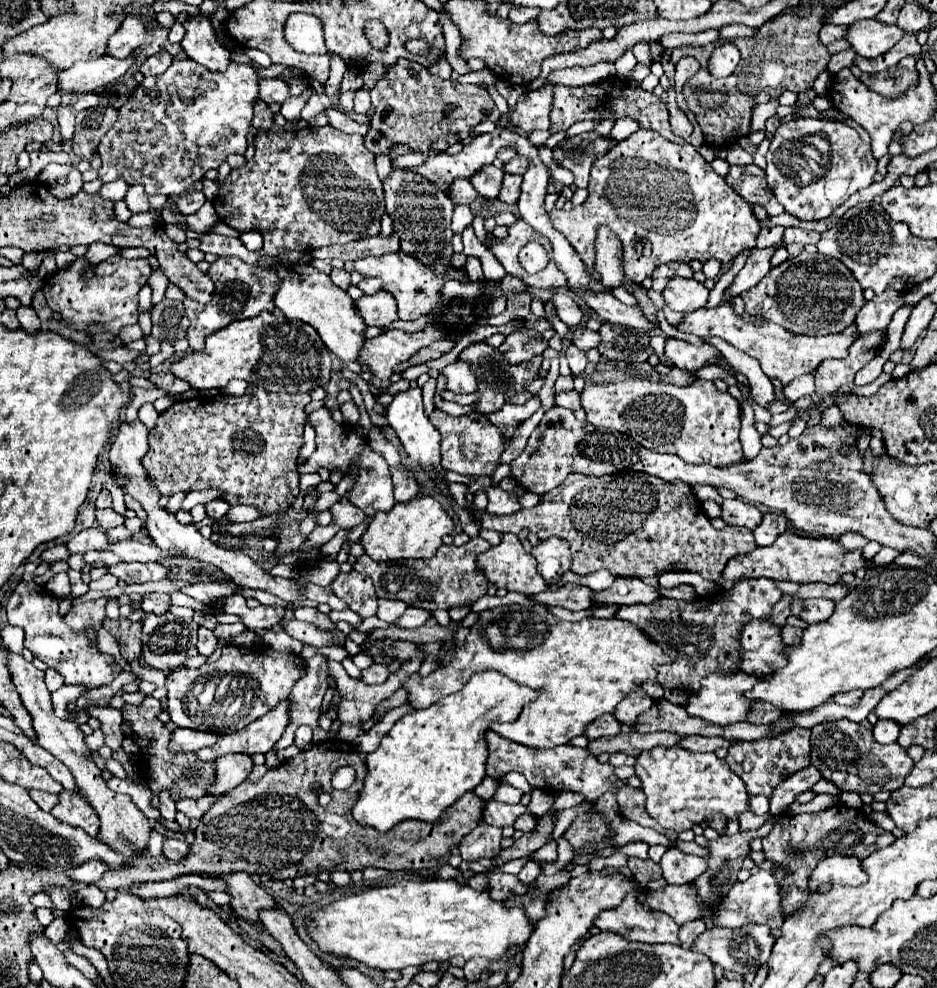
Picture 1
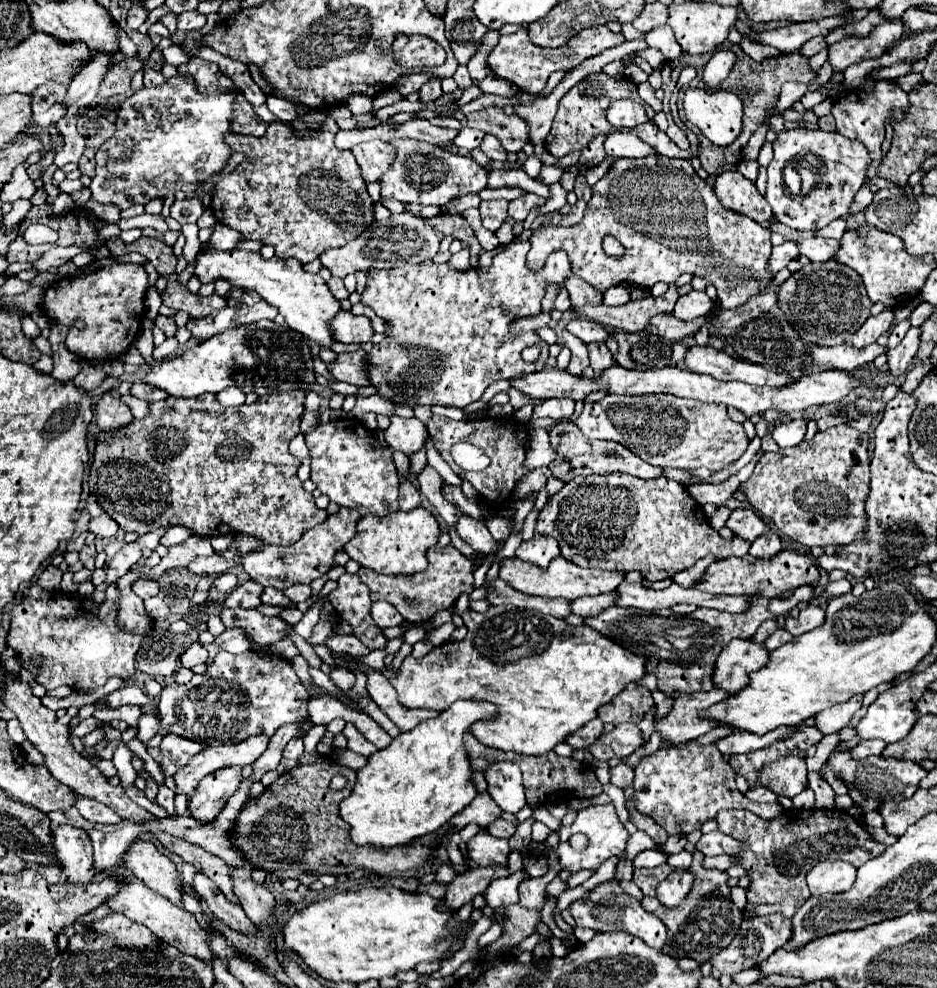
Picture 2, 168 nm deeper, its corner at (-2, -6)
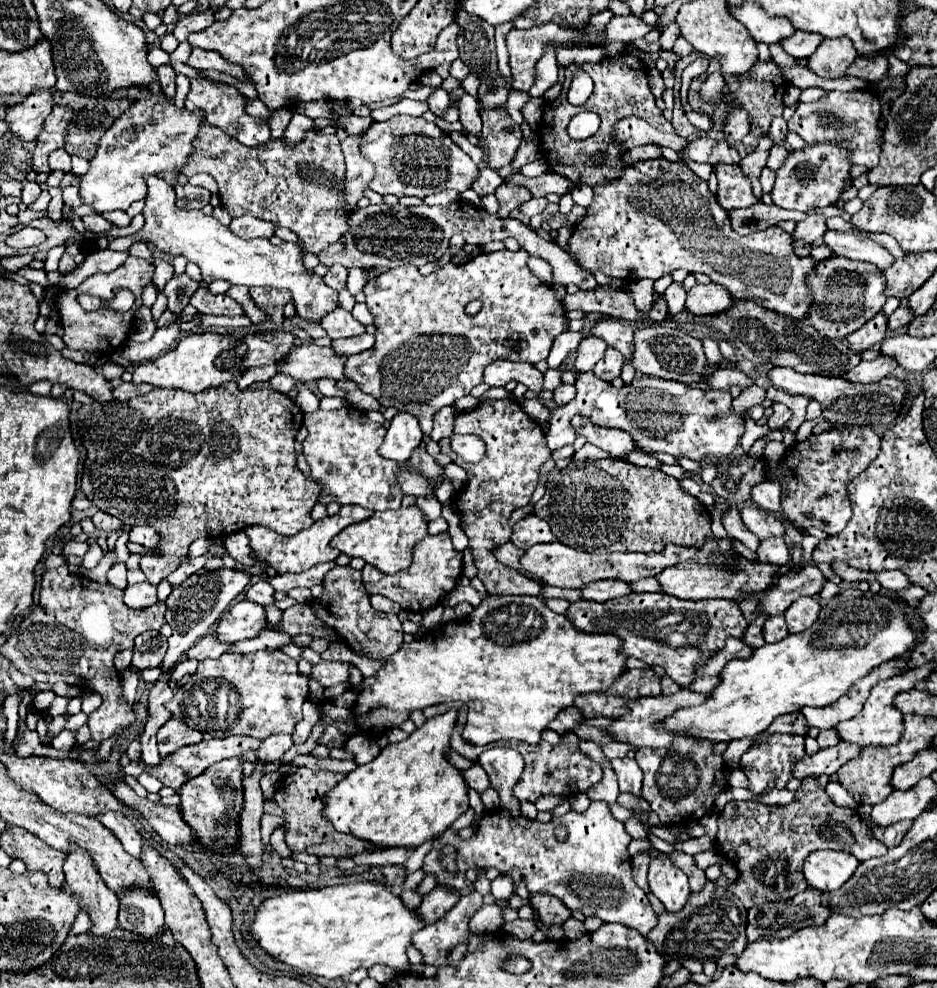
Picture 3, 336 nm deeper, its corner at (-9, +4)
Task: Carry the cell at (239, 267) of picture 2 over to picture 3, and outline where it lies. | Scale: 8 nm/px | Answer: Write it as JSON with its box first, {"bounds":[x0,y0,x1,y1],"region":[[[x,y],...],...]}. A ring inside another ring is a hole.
{"bounds":[132,176,338,324],"region":[[[146,176],[146,184],[148,184],[148,196],[146,196],[146,206],[142,210],[144,218],[146,218],[146,224],[144,224],[144,228],[140,232],[132,234],[136,242],[138,240],[140,242],[150,242],[158,250],[162,250],[166,254],[172,254],[172,256],[182,254],[186,260],[190,260],[190,262],[194,262],[194,264],[200,266],[204,282],[226,280],[230,284],[244,284],[248,288],[252,288],[252,286],[286,288],[286,290],[292,292],[292,300],[294,300],[298,316],[304,322],[310,322],[310,324],[318,324],[328,312],[332,312],[338,306],[338,294],[332,288],[328,288],[320,276],[316,276],[312,270],[304,268],[304,264],[302,264],[302,248],[298,244],[294,244],[294,242],[282,242],[280,246],[274,246],[268,238],[242,240],[236,234],[232,234],[228,226],[222,226],[216,218],[202,214],[202,210],[188,210],[188,212],[180,210],[174,204],[174,188],[168,182],[164,182],[162,178],[158,178],[158,176]]]}

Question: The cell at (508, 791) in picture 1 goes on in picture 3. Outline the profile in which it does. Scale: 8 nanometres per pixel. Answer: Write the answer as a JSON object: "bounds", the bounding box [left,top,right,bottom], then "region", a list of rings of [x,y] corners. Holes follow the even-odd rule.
{"bounds":[422,748,658,934],"region":[[[490,748],[482,752],[478,764],[486,770],[502,804],[480,820],[478,834],[470,840],[460,840],[456,832],[446,830],[438,842],[434,842],[432,852],[424,858],[422,870],[426,874],[436,874],[438,884],[442,886],[450,886],[460,894],[470,894],[474,892],[474,884],[466,878],[468,868],[494,866],[500,872],[520,868],[530,894],[552,894],[570,910],[580,910],[584,916],[596,916],[602,922],[620,922],[642,934],[648,934],[658,924],[658,914],[646,900],[646,892],[632,880],[630,856],[626,852],[632,836],[626,832],[624,822],[612,816],[606,802],[590,802],[588,810],[582,814],[570,810],[560,818],[552,818],[548,824],[540,824],[538,820],[528,820],[520,814],[520,802],[512,793],[524,768],[519,752],[512,748]],[[556,826],[566,826],[566,840],[560,842],[556,838]],[[444,846],[456,848],[456,872],[448,872],[440,862]]]}

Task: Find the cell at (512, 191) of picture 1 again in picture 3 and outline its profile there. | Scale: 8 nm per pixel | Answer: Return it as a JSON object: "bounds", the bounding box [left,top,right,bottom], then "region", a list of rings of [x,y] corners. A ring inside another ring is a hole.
{"bounds":[520,198,548,218],"region":[[[530,198],[528,202],[524,202],[524,204],[520,206],[520,212],[522,212],[524,216],[532,218],[532,216],[540,214],[540,212],[544,210],[544,206],[546,206],[546,204],[548,204],[548,200],[546,200],[546,198]]]}

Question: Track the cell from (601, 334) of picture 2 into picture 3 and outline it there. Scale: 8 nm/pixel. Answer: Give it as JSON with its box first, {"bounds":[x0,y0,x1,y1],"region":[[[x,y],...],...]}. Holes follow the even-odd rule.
{"bounds":[592,318,634,358],"region":[[[608,318],[608,320],[600,320],[592,326],[592,334],[602,338],[608,346],[614,346],[618,348],[626,358],[632,358],[632,350],[634,350],[634,344],[632,344],[632,326],[628,324],[622,324],[622,320],[614,320],[614,318]]]}

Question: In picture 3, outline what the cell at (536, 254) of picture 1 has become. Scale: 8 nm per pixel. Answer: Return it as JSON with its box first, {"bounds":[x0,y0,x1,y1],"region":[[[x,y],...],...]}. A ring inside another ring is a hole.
{"bounds":[566,158,814,318],"region":[[[666,158],[640,160],[626,168],[622,168],[616,180],[606,180],[594,186],[594,200],[588,208],[586,218],[574,226],[572,236],[566,242],[566,248],[576,256],[578,264],[588,272],[600,270],[606,276],[636,280],[636,278],[652,278],[658,280],[666,274],[672,274],[676,268],[684,268],[692,274],[702,272],[712,278],[712,282],[724,286],[732,298],[738,300],[764,300],[758,302],[764,308],[776,310],[784,316],[804,318],[812,296],[804,284],[806,272],[814,268],[814,260],[810,256],[800,258],[792,250],[790,234],[786,234],[780,226],[770,226],[766,230],[752,232],[748,236],[740,236],[732,230],[730,214],[724,210],[716,198],[716,194],[708,188],[708,182],[698,178],[684,162],[670,162]]]}

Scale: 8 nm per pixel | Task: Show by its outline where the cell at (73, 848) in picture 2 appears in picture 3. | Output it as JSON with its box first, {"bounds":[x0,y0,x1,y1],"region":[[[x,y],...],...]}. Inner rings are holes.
{"bounds":[64,844,118,936],"region":[[[70,844],[66,862],[64,862],[64,874],[66,874],[66,884],[68,888],[78,894],[82,898],[82,906],[90,912],[92,918],[92,928],[90,932],[100,934],[100,936],[108,936],[116,926],[118,926],[118,896],[114,896],[114,892],[110,892],[110,888],[106,888],[104,880],[100,878],[100,872],[92,860],[92,856],[86,852],[86,848],[80,848],[78,844]]]}

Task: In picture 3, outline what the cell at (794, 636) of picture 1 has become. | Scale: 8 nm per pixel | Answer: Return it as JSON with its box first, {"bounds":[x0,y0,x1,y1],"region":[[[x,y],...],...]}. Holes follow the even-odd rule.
{"bounds":[764,616,788,642],"region":[[[768,616],[764,622],[764,640],[766,642],[780,642],[788,636],[788,628],[784,622],[784,616]]]}

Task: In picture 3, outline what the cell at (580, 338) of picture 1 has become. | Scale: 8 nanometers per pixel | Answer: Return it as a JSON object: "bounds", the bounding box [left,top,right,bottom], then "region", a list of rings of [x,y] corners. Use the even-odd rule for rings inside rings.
{"bounds":[592,346,624,382],"region":[[[608,346],[606,352],[604,352],[604,356],[602,356],[602,360],[596,362],[596,366],[594,366],[592,372],[594,372],[598,378],[610,382],[612,378],[620,376],[622,364],[624,364],[624,356],[622,356],[622,352],[618,352],[616,348]]]}

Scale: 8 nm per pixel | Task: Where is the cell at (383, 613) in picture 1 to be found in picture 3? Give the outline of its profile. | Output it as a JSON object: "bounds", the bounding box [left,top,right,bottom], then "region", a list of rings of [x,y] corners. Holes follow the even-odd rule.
{"bounds":[370,594,402,614],"region":[[[376,594],[376,596],[370,596],[370,602],[372,602],[372,606],[376,608],[376,610],[380,610],[380,612],[386,612],[386,614],[398,614],[402,608],[400,608],[400,604],[394,604],[390,598],[386,598],[386,596],[380,596],[380,594]]]}

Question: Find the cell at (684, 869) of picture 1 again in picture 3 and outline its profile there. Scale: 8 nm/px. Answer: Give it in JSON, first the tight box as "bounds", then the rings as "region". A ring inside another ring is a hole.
{"bounds":[648,856,688,912],"region":[[[652,856],[648,870],[650,892],[664,904],[666,910],[678,912],[688,900],[688,876],[676,868],[666,856]]]}

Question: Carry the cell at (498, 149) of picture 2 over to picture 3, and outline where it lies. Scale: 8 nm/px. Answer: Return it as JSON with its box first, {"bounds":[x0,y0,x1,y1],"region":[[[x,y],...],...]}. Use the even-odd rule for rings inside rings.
{"bounds":[460,94,482,136],"region":[[[464,94],[462,100],[460,100],[460,122],[462,126],[470,132],[470,134],[476,134],[480,136],[482,130],[482,120],[478,114],[479,102],[474,96],[470,94]]]}

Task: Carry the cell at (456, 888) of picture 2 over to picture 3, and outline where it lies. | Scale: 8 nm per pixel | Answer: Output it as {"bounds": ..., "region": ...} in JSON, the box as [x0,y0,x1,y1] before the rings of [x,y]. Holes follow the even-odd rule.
{"bounds":[420,886,460,924],"region":[[[436,886],[430,894],[424,896],[424,900],[420,904],[422,920],[426,920],[426,924],[436,922],[458,902],[458,898],[460,898],[460,894],[456,890],[452,890],[448,886]]]}

